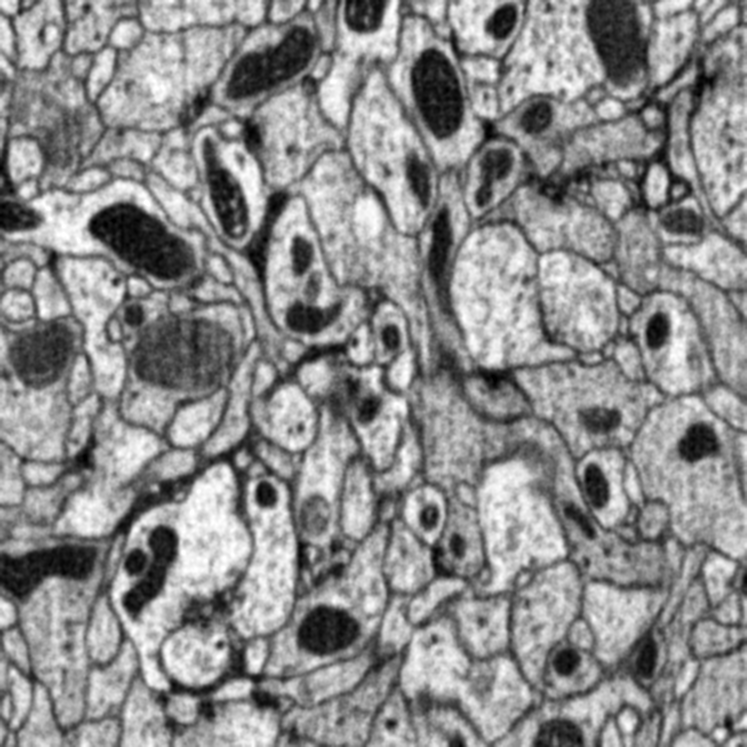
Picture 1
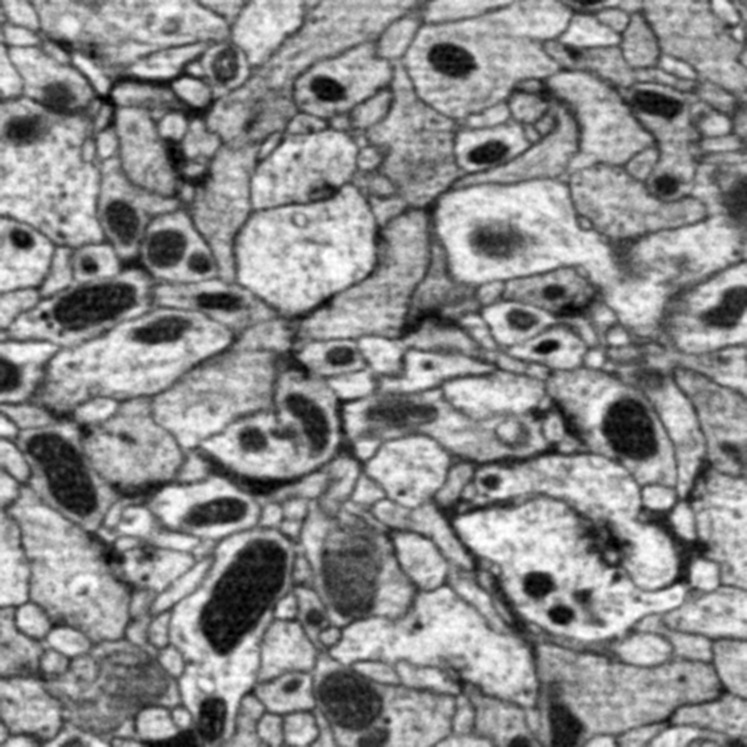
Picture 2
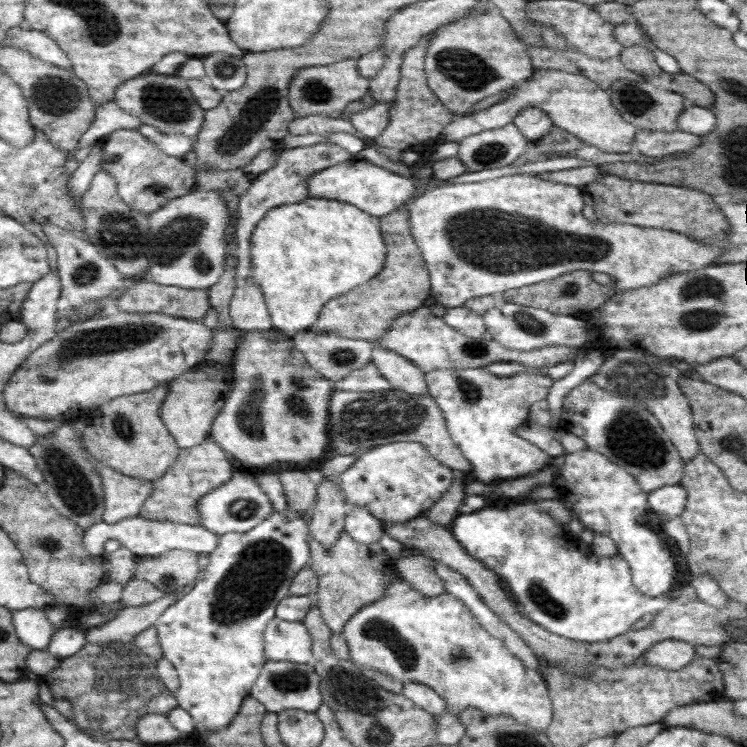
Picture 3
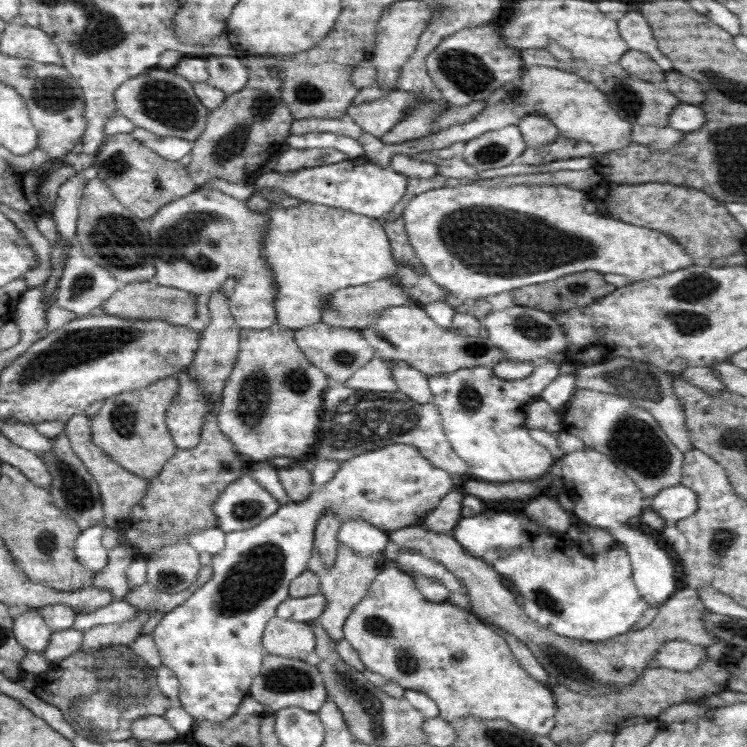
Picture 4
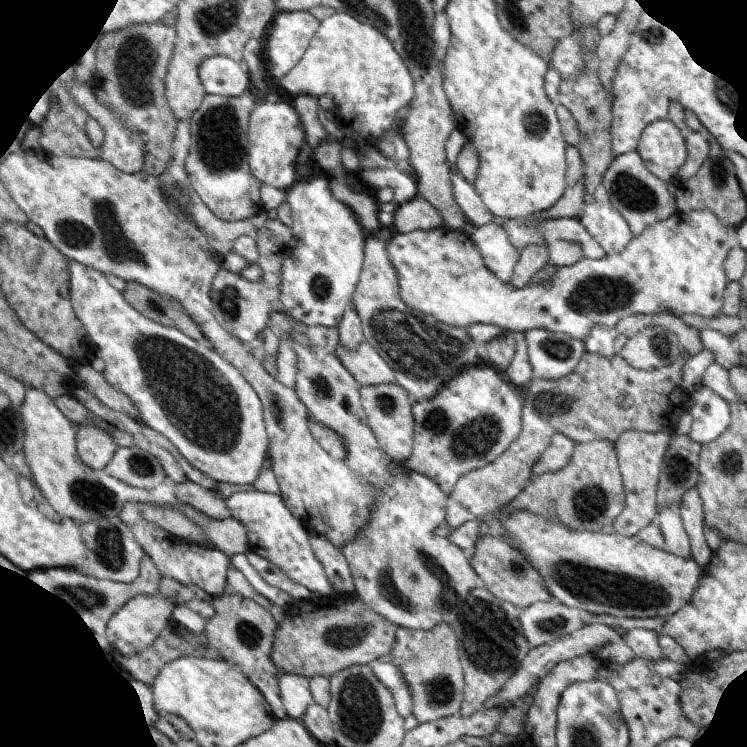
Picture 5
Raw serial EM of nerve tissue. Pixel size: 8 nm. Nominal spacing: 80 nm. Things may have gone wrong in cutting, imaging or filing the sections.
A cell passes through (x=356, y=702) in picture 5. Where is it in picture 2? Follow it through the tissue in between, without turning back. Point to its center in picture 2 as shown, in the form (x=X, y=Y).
(x=130, y=93)

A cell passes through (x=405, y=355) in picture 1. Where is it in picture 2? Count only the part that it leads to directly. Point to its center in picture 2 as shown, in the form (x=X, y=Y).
(x=384, y=357)

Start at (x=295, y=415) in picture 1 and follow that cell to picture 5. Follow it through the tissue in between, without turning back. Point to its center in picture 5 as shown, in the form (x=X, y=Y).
(x=675, y=264)

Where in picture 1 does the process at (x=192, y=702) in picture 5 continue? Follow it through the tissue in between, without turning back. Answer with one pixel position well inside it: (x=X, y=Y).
(x=715, y=260)

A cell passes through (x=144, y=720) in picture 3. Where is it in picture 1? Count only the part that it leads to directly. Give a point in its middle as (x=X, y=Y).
(x=24, y=159)

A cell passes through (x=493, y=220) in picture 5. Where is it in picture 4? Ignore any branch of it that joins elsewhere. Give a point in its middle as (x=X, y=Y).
(x=411, y=564)

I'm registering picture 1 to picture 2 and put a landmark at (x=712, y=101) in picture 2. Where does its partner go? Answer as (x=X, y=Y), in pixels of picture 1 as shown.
(x=651, y=708)

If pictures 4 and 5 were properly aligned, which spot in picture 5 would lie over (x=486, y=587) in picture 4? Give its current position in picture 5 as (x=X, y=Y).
(x=424, y=138)

